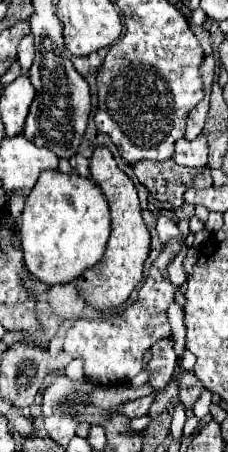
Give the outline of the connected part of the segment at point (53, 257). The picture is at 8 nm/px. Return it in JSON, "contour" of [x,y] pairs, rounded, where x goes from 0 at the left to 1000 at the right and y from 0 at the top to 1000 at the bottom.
{"contour":[[[263,378],[175,383],[158,414],[114,436],[79,498],[105,586],[149,617],[211,635],[281,631],[439,577],[482,515],[474,449],[447,431],[439,414],[386,392],[281,387]]]}

